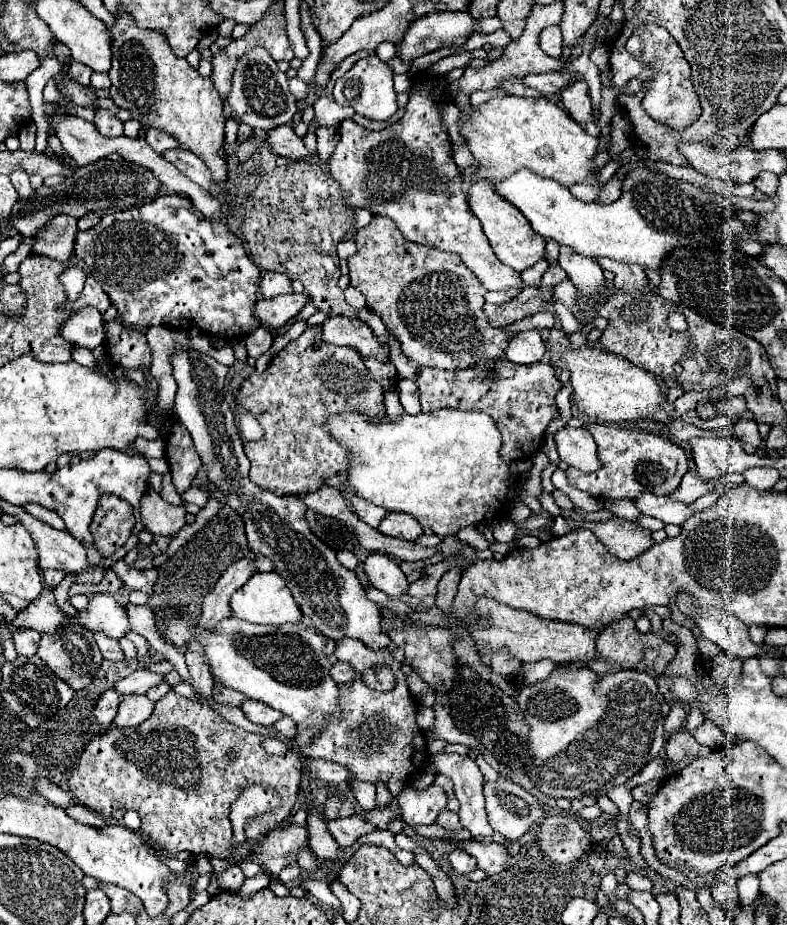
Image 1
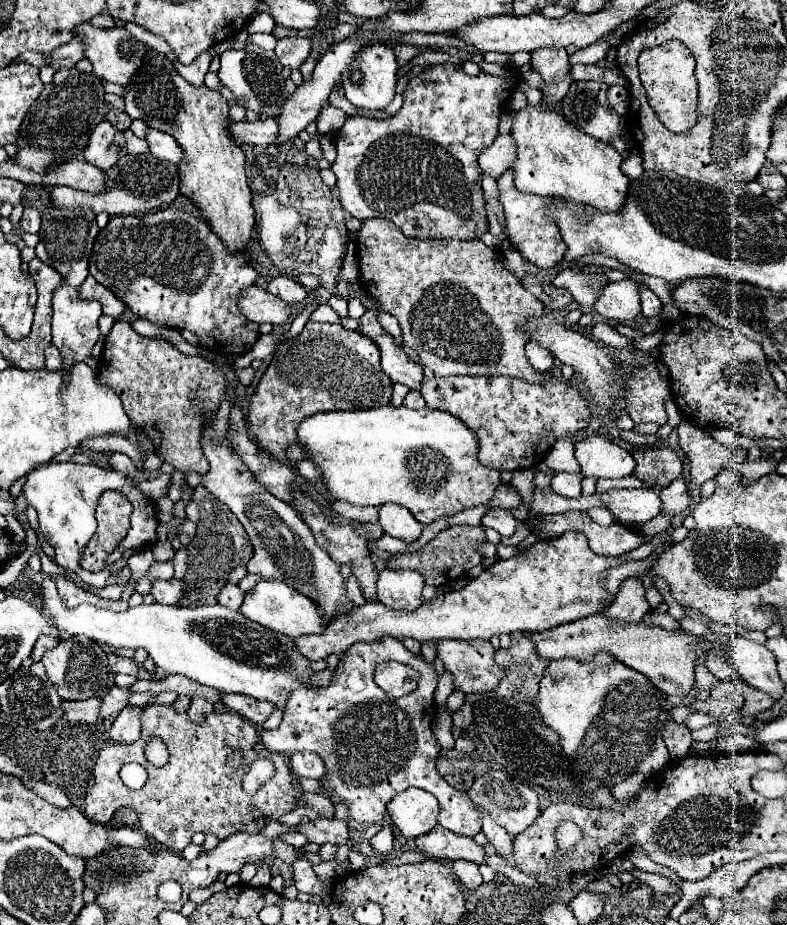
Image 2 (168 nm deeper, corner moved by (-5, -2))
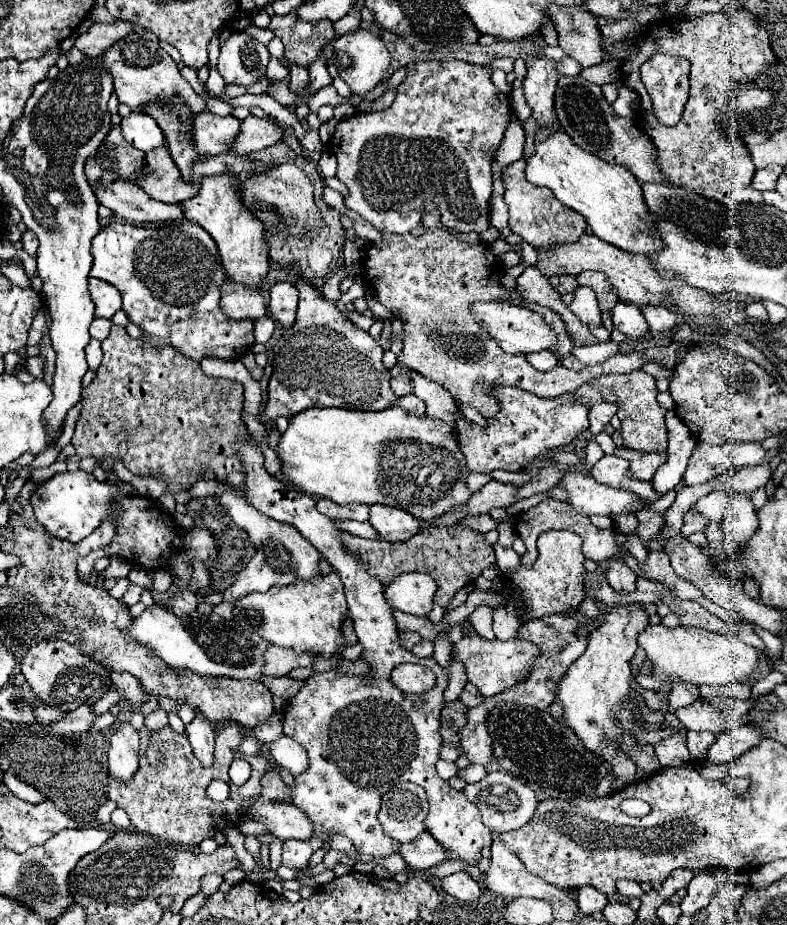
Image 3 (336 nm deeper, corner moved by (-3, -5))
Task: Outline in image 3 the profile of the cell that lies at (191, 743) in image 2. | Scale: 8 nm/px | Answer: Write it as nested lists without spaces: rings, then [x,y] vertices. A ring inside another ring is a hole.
[[[237,723],[233,725],[221,725],[217,729],[217,743],[215,743],[215,765],[211,769],[205,769],[193,755],[193,749],[187,741],[185,735],[175,733],[171,727],[165,727],[161,731],[152,732],[146,727],[138,730],[140,738],[139,750],[139,771],[137,775],[131,779],[131,783],[121,785],[113,779],[109,779],[109,797],[127,811],[129,819],[131,819],[131,827],[135,831],[141,833],[149,833],[153,837],[165,839],[167,843],[175,843],[175,845],[199,845],[205,837],[213,837],[215,833],[223,833],[225,827],[235,827],[241,819],[241,809],[243,809],[243,801],[251,799],[255,795],[261,793],[261,775],[265,771],[271,769],[269,761],[261,755],[257,757],[247,757],[245,761],[251,765],[251,777],[243,787],[237,787],[229,781],[227,771],[233,759],[243,757],[235,751],[235,747],[239,747],[241,743],[241,727]],[[150,738],[157,741],[159,751],[163,753],[163,761],[159,765],[149,765],[149,761],[145,756],[146,748]],[[211,779],[221,779],[225,783],[229,783],[231,791],[229,797],[223,803],[215,803],[207,797],[207,785]]]

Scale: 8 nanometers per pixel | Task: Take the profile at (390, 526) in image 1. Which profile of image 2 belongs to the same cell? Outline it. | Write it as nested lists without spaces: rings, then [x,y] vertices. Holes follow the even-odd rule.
[[[383,504],[379,508],[379,524],[387,534],[405,542],[415,542],[423,532],[423,524],[417,522],[407,508],[397,504]]]

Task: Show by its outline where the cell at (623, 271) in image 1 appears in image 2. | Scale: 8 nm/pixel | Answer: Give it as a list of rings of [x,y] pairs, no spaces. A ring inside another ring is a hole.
[[[639,284],[639,298],[641,298],[641,314],[643,316],[659,316],[661,314],[661,300],[645,286]]]

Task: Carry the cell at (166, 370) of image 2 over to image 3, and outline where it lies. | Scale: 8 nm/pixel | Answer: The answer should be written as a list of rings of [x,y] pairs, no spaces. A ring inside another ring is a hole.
[[[113,325],[109,337],[103,341],[103,361],[101,361],[101,365],[97,369],[97,377],[95,377],[93,383],[89,383],[83,389],[81,405],[83,407],[81,407],[81,413],[79,413],[79,419],[77,419],[77,425],[75,425],[75,435],[73,435],[71,443],[75,445],[79,457],[95,457],[97,459],[97,465],[105,473],[111,473],[113,471],[113,465],[115,465],[115,459],[119,459],[133,475],[137,475],[137,477],[149,477],[151,473],[157,473],[157,479],[159,481],[165,481],[171,493],[179,493],[183,489],[193,487],[193,483],[199,481],[203,477],[203,473],[209,469],[209,471],[213,471],[213,475],[215,475],[217,481],[223,481],[223,483],[227,483],[227,485],[231,485],[235,489],[245,489],[243,465],[241,465],[241,461],[239,461],[239,457],[235,455],[235,449],[233,449],[233,443],[237,439],[243,441],[245,439],[245,433],[247,433],[245,423],[241,421],[241,411],[243,411],[243,385],[237,383],[237,381],[229,381],[229,379],[211,379],[211,377],[207,377],[201,371],[201,365],[197,361],[187,359],[177,349],[173,349],[173,347],[163,347],[163,349],[151,347],[151,345],[143,343],[141,339],[131,339],[127,335],[125,327]]]

